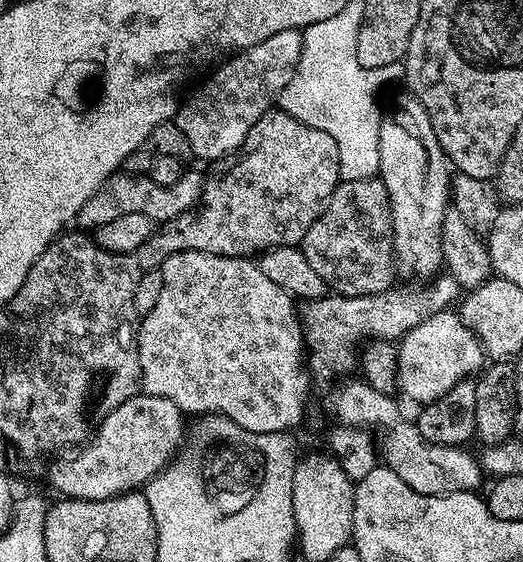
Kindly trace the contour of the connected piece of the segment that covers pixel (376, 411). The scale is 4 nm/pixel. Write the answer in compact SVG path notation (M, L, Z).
M357 380L357 382L348 382L345 386L340 386L332 394L332 414L336 417L335 421L341 426L358 426L361 430L376 432L376 429L380 429L380 438L378 434L378 454L382 459L383 465L392 469L398 474L414 490L414 492L420 492L424 494L450 494L450 493L462 493L464 491L479 491L480 478L482 479L482 467L477 460L477 457L472 454L467 454L467 449L464 446L443 446L442 444L434 444L433 442L427 442L422 435L418 432L415 421L409 420L408 422L404 418L400 418L400 406L396 403L397 399L390 394L383 394L378 392L374 388L370 388L370 384L363 380Z

